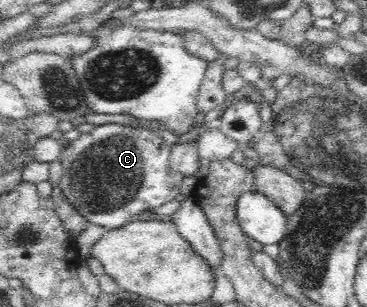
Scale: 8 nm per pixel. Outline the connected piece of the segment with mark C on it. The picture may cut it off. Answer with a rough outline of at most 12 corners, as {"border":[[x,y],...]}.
{"border":[[109,123],[62,148],[58,181],[116,230],[184,175],[153,130]]}

